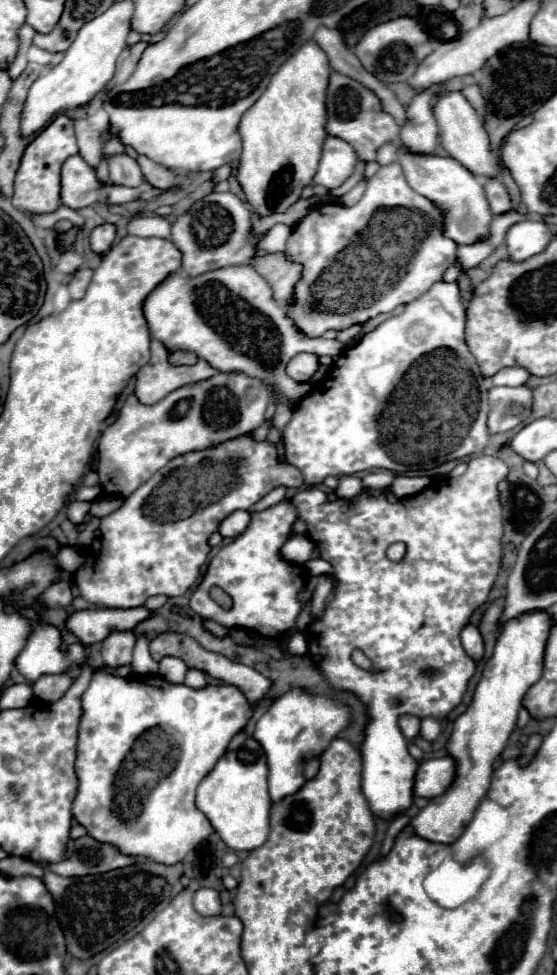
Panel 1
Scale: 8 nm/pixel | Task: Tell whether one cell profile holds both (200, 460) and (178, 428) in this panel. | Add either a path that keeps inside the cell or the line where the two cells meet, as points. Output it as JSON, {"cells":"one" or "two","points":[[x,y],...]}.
{"cells":"two","points":[[148,481],[159,469],[162,469],[176,456],[206,449],[223,441],[233,439],[233,437],[240,437],[248,433]]}

